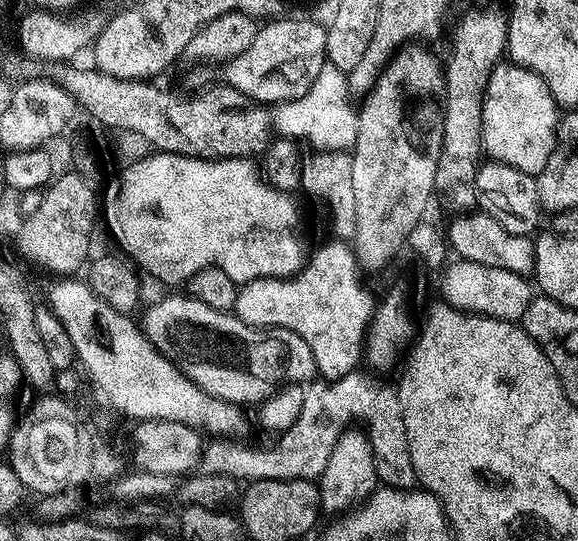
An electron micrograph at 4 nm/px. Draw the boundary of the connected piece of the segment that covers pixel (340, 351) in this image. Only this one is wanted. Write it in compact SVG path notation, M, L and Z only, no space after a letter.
M345 241L325 243L306 258L301 270L284 279L256 279L240 284L233 298L232 314L246 328L290 326L289 299L297 299L297 323L301 329L317 327L315 352L317 372L322 380L341 379L363 359L365 332L373 318L375 298L361 284L362 268L353 256L352 246Z

